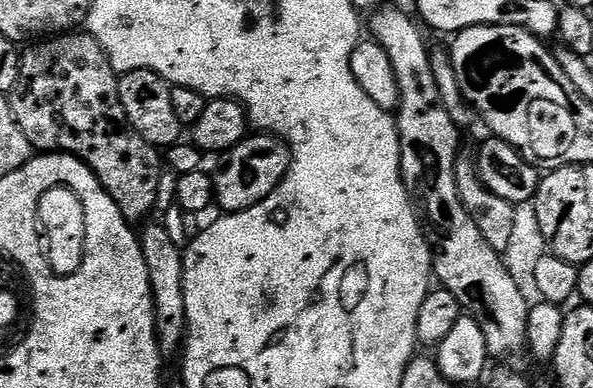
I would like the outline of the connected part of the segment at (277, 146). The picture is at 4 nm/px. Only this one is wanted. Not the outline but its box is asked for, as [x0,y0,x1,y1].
[213,134,289,213]

